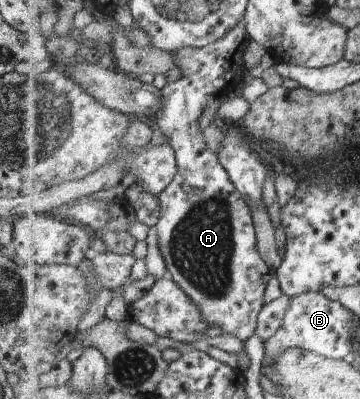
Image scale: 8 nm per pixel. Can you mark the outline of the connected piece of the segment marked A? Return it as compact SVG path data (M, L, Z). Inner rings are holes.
M243 19L218 42L201 49L176 50L174 54L182 54L178 56L178 64L180 68L185 69L185 73L175 83L168 83L162 88L164 108L155 118L159 130L166 134L167 142L176 150L179 168L172 184L159 195L162 216L155 226L166 270L198 304L198 308L202 310L202 318L206 322L211 326L220 327L224 336L235 336L240 341L248 340L256 332L258 317L264 308L264 290L274 273L260 254L253 210L236 190L228 171L220 162L219 154L212 152L208 142L204 140L204 134L198 126L198 118L202 116L208 98L212 96L212 92L216 92L218 84L226 84L230 90L237 89L242 82L247 81L244 52L248 50L251 40Z

